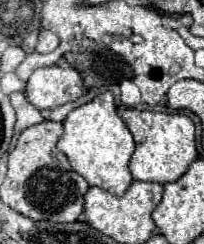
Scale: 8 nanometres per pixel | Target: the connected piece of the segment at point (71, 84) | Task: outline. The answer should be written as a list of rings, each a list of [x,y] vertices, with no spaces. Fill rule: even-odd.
[[[42,67],[32,73],[26,83],[26,97],[36,109],[54,109],[84,93],[82,79],[72,67]]]

